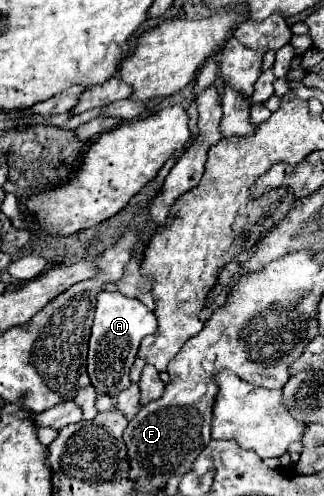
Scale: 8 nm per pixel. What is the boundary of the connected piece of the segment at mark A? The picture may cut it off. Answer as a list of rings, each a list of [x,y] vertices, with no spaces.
[[[101,292],[97,296],[97,308],[95,308],[93,328],[91,328],[91,340],[88,342],[87,357],[87,372],[97,394],[115,396],[117,392],[129,388],[131,384],[129,368],[139,350],[139,342],[147,334],[155,334],[155,332],[157,332],[155,314],[149,312],[147,306],[141,304],[139,300],[127,298],[121,292]]]

